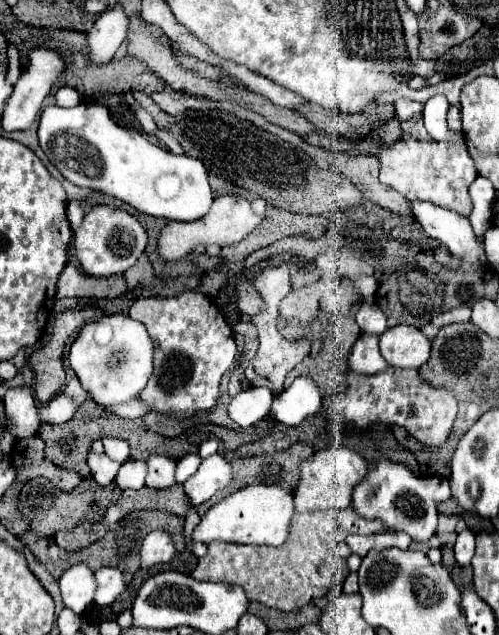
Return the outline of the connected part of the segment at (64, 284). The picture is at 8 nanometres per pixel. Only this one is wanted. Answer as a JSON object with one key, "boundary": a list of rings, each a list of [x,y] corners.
{"boundary":[[[67,265],[57,281],[57,299],[63,297],[119,297],[127,291],[121,275],[117,277],[87,277],[75,265]]]}

